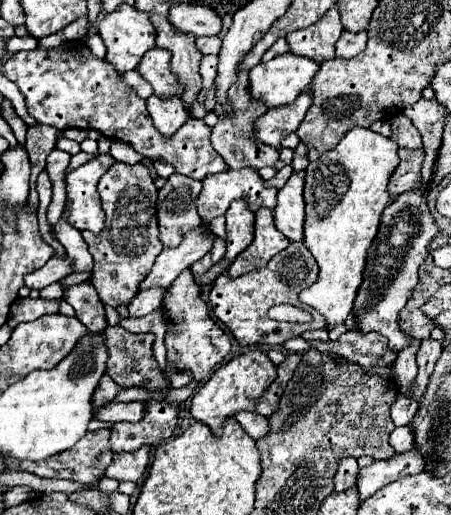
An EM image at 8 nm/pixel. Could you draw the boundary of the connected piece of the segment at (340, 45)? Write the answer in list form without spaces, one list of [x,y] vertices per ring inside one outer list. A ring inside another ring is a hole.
[[[343,32],[337,40],[337,58],[355,58],[367,46],[367,32]]]

